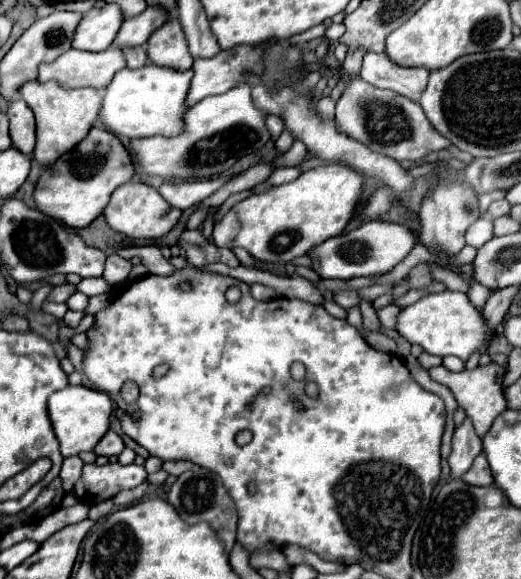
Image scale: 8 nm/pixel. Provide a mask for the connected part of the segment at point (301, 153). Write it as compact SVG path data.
M294 141L286 154L277 157L274 161L276 167L295 167L300 165L307 153L305 145L301 141Z

